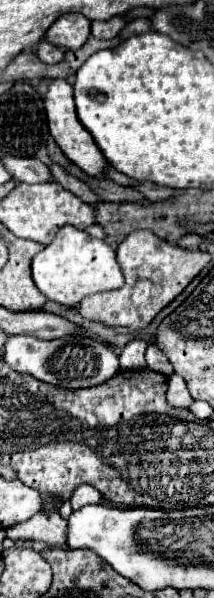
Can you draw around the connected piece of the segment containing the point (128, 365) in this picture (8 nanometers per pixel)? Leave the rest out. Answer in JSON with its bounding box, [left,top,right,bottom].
[119,340,147,370]

